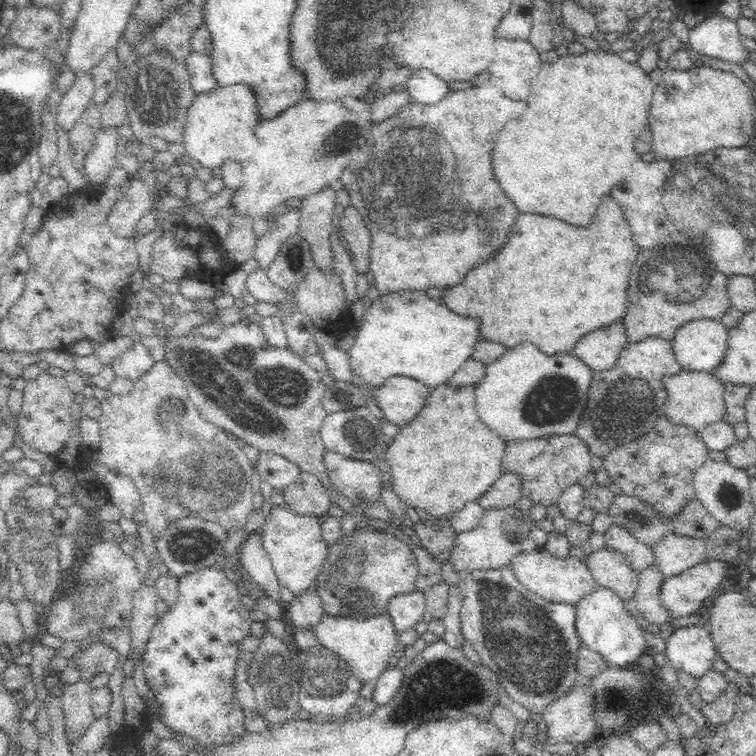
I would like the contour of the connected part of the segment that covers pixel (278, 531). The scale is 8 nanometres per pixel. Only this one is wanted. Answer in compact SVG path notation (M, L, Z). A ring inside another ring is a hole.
M282 502L270 510L263 526L264 547L270 553L279 585L290 589L293 594L300 594L314 587L329 556L330 547L322 536L321 525L319 516L295 512L288 502Z

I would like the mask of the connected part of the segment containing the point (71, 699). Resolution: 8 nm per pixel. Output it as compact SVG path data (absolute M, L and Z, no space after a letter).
M80 681L65 686L62 705L68 740L80 738L95 719L92 710L92 689L88 683Z

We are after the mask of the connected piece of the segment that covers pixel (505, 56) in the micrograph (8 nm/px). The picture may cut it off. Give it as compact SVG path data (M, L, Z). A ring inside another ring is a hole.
M497 37L495 56L487 70L506 96L520 100L528 96L530 82L538 74L544 59L545 56L529 39L509 40Z

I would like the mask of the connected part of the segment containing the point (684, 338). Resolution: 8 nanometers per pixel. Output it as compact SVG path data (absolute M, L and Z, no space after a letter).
M698 319L684 324L672 339L683 369L714 371L726 358L730 329L721 319Z

